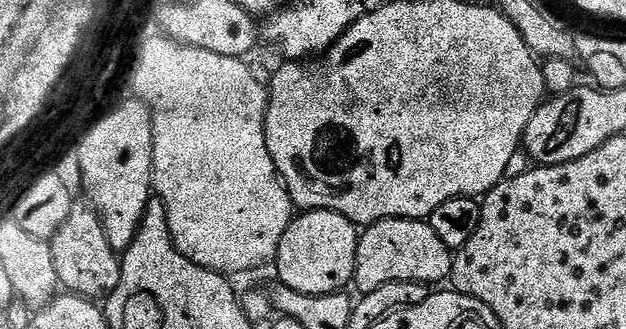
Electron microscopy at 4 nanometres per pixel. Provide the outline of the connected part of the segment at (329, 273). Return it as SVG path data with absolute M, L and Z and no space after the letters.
M305 211L298 214L290 223L287 233L283 233L283 241L279 241L275 268L276 278L283 285L308 295L336 295L346 290L345 286L353 283L355 273L355 257L359 238L358 224L352 223L338 211Z

